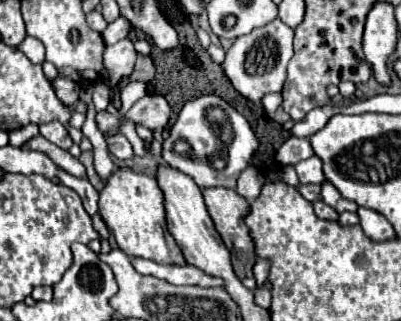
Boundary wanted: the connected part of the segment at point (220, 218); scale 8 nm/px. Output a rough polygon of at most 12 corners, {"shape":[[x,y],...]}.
{"shape":[[227,187],[203,189],[207,211],[233,261],[253,277],[249,203]]}

